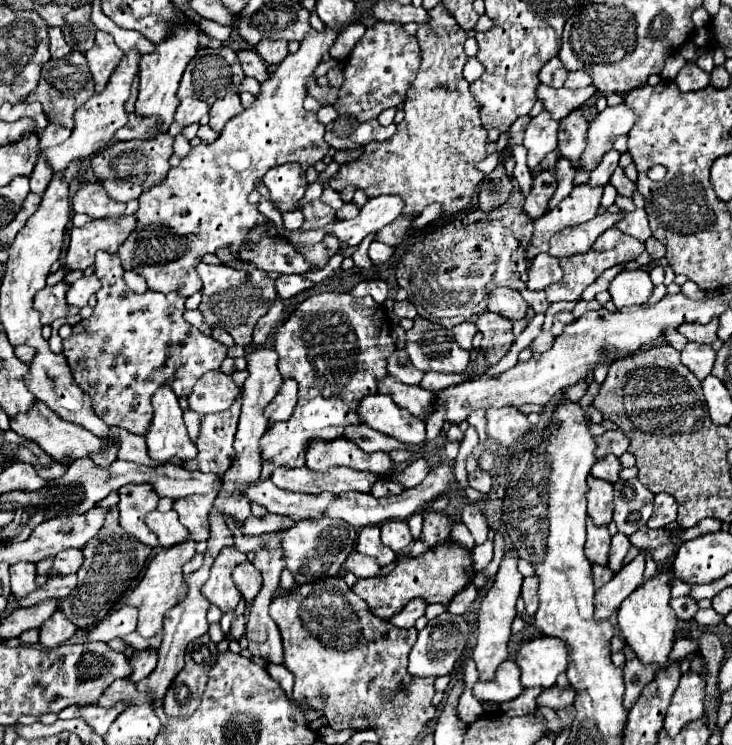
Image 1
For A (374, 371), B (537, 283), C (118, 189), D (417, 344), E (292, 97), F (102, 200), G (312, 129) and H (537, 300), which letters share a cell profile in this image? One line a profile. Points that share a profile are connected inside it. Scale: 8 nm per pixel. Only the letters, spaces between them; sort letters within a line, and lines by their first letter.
A
B
C
D
E G
F
H

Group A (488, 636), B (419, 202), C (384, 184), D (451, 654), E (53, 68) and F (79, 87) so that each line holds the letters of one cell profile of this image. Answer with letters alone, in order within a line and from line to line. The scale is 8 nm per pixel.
A
B C
D
E F

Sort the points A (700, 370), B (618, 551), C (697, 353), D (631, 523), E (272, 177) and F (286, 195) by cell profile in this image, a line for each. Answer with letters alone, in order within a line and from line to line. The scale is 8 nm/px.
A C
B
D
E F

